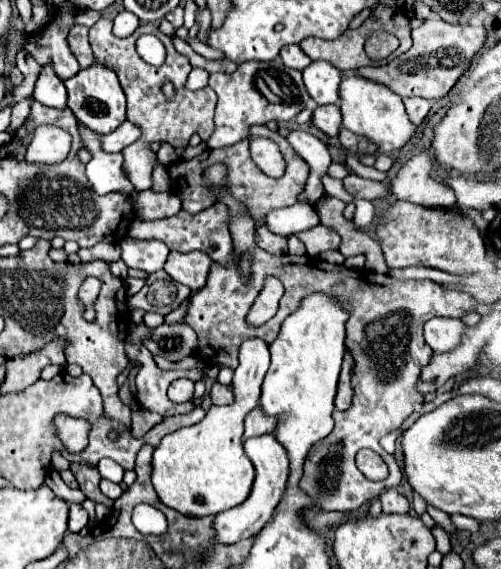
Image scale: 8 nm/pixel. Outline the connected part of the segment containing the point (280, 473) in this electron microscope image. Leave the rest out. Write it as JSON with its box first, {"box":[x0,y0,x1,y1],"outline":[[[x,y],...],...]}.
{"box":[213,433,287,545],"outline":[[[273,433],[263,435],[263,437],[245,439],[243,447],[255,465],[255,483],[253,483],[251,495],[247,497],[247,501],[243,505],[237,505],[235,509],[215,515],[213,531],[215,531],[215,543],[219,543],[219,545],[231,545],[241,539],[255,537],[271,521],[275,507],[279,505],[279,501],[285,493],[285,485],[287,485],[287,455],[283,453],[283,447],[279,445],[279,441],[275,441]]]}

